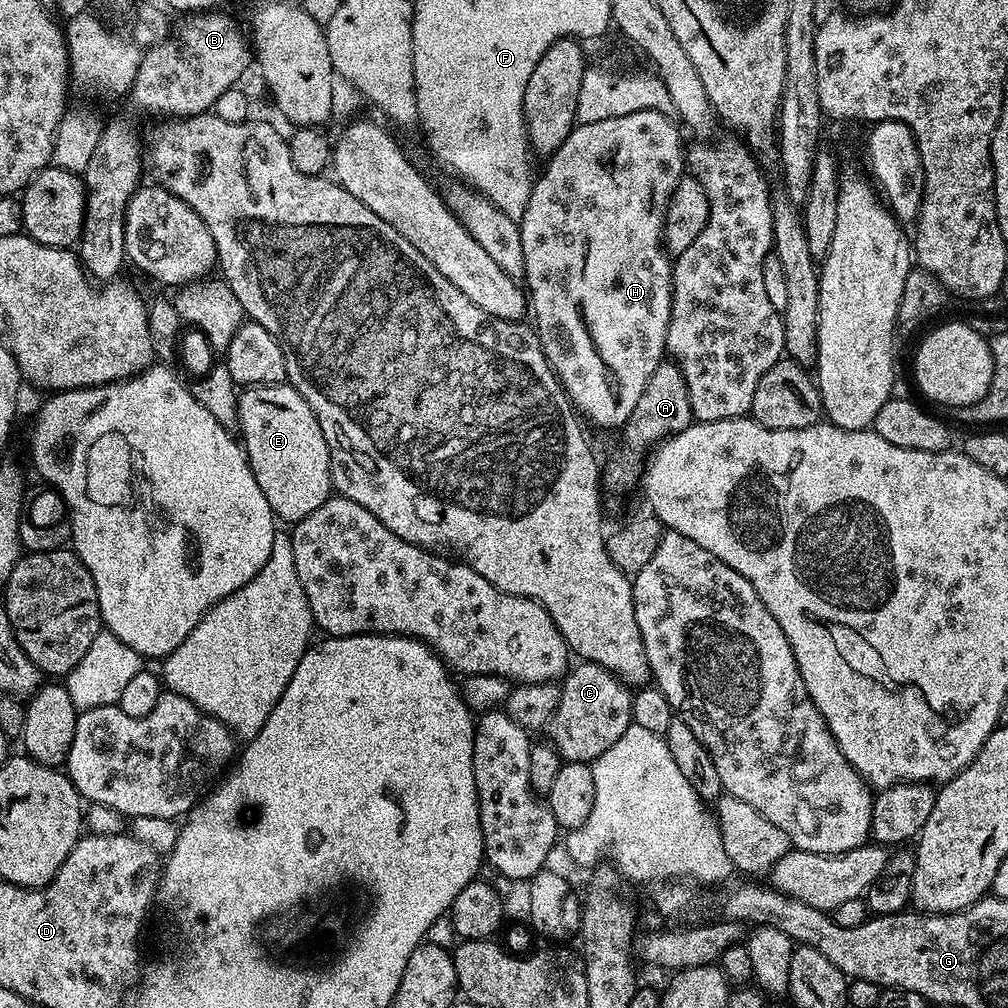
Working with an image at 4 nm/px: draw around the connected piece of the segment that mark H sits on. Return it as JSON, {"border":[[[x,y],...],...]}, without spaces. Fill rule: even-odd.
{"border":[[[638,110],[634,114],[622,114],[622,118],[606,118],[606,122],[577,123],[572,132],[558,146],[558,150],[547,157],[544,173],[535,177],[524,216],[518,222],[522,234],[522,254],[524,255],[524,280],[526,292],[530,297],[530,316],[534,321],[536,335],[544,351],[548,365],[555,372],[557,380],[568,393],[577,413],[585,421],[597,424],[600,428],[623,426],[630,418],[650,374],[666,356],[664,342],[666,330],[672,317],[672,266],[669,253],[662,247],[664,221],[672,195],[686,172],[686,144],[680,141],[681,129],[667,116],[654,110]]]}

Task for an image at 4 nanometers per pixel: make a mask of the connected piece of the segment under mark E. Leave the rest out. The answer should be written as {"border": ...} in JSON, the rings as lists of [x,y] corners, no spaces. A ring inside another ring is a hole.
{"border":[[[291,384],[245,387],[237,398],[236,423],[248,465],[277,521],[285,520],[288,526],[297,524],[306,514],[314,514],[333,495],[332,452],[314,410],[310,410],[306,398]]]}

